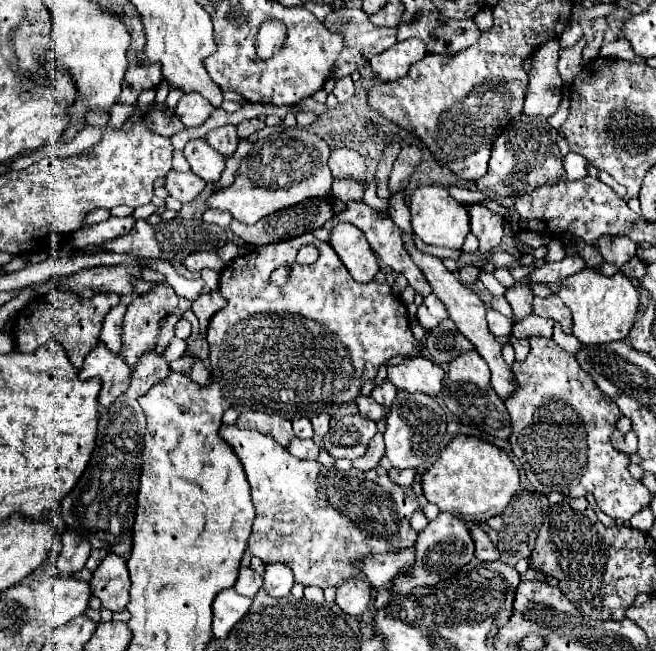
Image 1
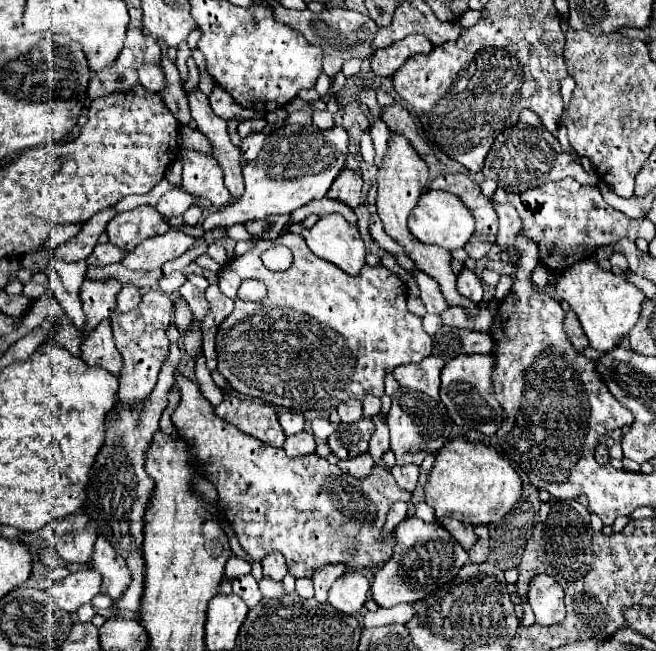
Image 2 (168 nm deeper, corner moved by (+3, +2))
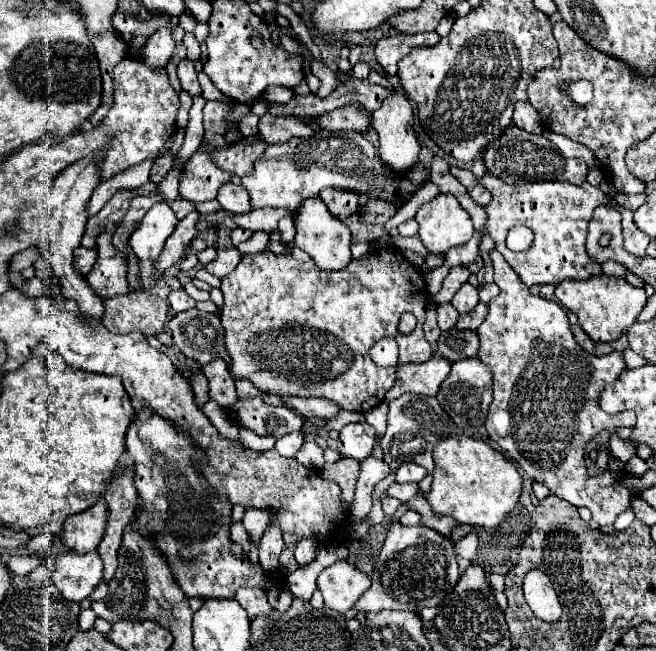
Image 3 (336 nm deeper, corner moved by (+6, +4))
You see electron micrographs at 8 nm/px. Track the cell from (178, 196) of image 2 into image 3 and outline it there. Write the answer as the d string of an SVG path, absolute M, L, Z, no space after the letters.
M159 202L145 214L139 228L131 236L131 248L139 256L141 266L141 288L153 288L153 284L157 282L151 262L163 250L163 244L175 230L175 224L177 216L175 212L171 212L171 206Z

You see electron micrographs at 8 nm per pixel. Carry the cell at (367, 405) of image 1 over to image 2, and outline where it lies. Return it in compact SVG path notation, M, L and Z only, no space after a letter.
M346 400L336 406L336 412L342 422L358 422L362 418L362 402L360 400Z

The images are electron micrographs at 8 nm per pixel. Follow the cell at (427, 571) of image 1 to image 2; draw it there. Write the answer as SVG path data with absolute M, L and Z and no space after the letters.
M408 516L396 526L394 536L396 536L394 554L388 562L382 564L382 568L376 570L370 588L372 600L380 608L392 608L402 602L412 604L422 600L428 594L436 592L446 582L450 582L458 574L458 570L464 564L468 564L468 552L438 522L426 524L420 518Z

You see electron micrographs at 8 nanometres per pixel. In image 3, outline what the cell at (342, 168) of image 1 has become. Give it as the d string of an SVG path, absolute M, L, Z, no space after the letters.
M325 188L319 196L327 202L331 214L335 214L341 220L355 214L359 208L357 192L339 192L339 188Z

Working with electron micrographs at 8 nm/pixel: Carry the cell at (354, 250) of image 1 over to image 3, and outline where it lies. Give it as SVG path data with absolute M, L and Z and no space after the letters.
M309 198L299 208L297 218L297 234L295 234L295 246L305 250L317 268L321 270L343 270L351 262L351 230L337 218L327 212L327 204L323 204L321 198Z

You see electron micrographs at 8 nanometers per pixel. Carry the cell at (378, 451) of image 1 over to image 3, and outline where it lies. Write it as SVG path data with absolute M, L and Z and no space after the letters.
M339 458L337 462L327 462L321 468L321 476L327 480L335 480L341 490L343 490L343 500L351 502L353 494L355 494L355 484L357 484L357 476L361 472L361 462L359 460L347 460L347 458Z

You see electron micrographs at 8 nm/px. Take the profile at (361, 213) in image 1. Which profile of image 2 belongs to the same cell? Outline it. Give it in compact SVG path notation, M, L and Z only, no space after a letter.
M412 272L412 276L416 278L416 282L418 282L418 286L420 286L420 298L422 298L424 306L426 306L426 310L428 310L430 314L442 314L444 310L450 308L450 306L446 304L446 300L444 300L442 292L440 292L438 282L436 282L434 278L430 278L430 276L424 274L424 272Z

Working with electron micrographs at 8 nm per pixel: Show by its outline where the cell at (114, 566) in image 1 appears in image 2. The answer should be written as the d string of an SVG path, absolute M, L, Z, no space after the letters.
M98 536L96 540L92 568L102 574L102 592L108 594L112 600L120 598L130 584L130 572L126 570L126 562L114 552L114 548L108 540L104 540L104 536Z

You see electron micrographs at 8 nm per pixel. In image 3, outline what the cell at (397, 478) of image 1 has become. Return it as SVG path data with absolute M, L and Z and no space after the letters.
M401 464L395 472L395 482L399 484L409 484L409 482L415 482L419 484L423 478L425 478L425 468L419 466L419 464Z

